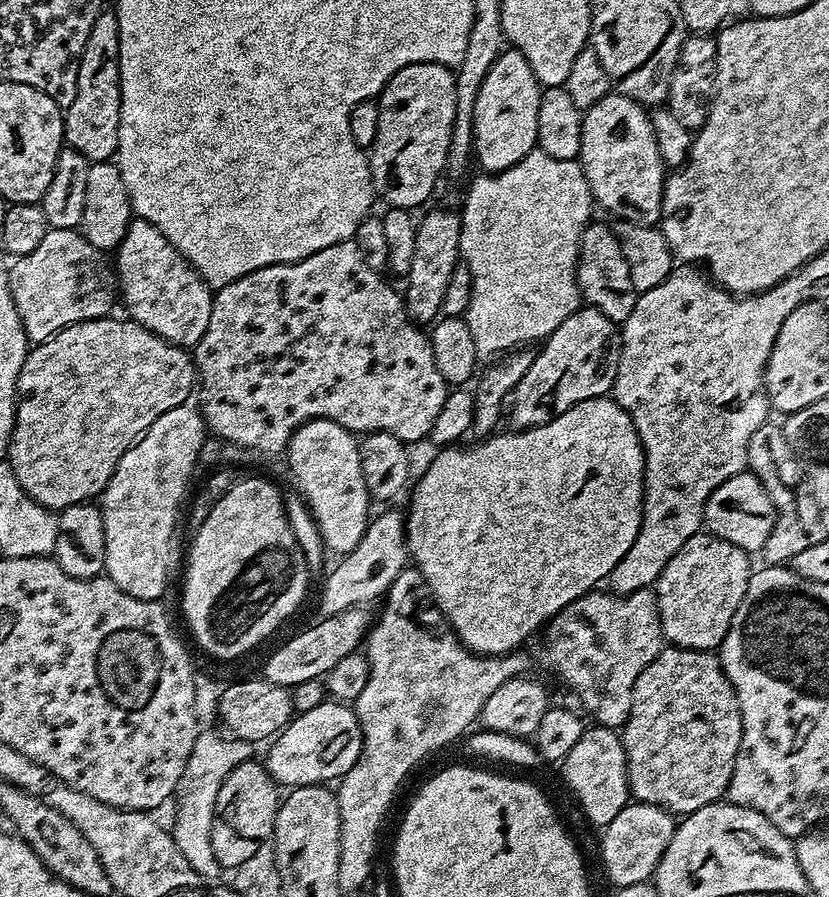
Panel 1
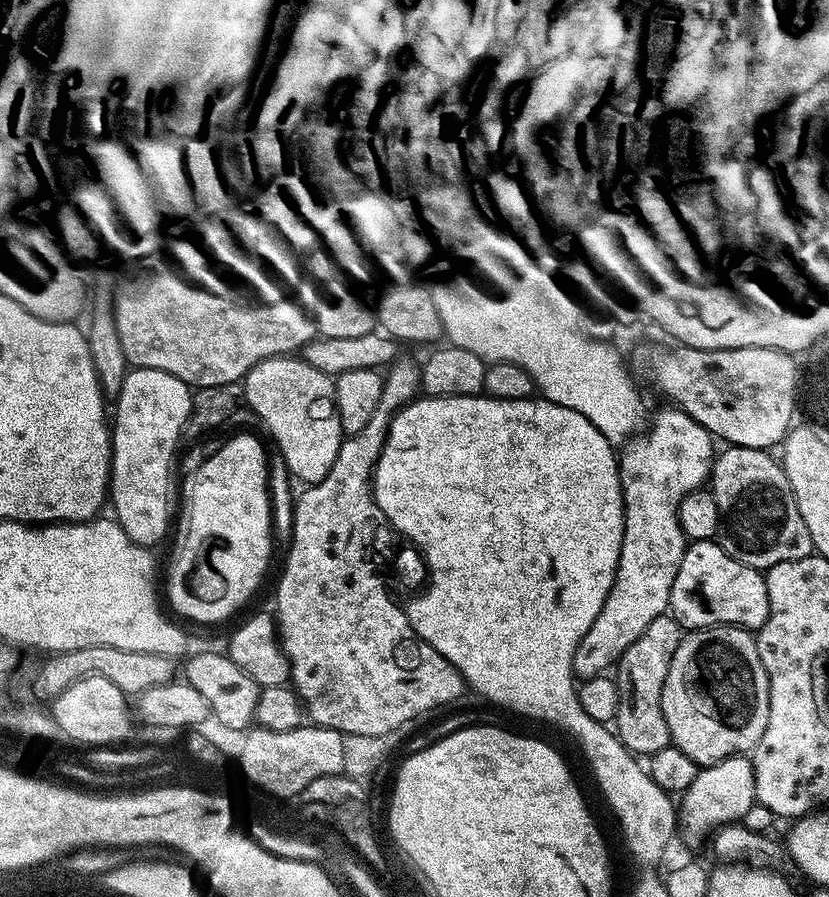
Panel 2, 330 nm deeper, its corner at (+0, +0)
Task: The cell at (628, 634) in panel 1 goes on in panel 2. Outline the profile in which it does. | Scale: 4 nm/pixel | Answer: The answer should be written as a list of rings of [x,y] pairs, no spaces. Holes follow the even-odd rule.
[[[670,614],[654,618],[642,638],[634,642],[623,654],[614,668],[614,679],[618,686],[618,714],[614,721],[615,735],[629,750],[640,758],[651,758],[658,750],[672,744],[666,718],[662,714],[662,686],[682,639],[682,629]]]

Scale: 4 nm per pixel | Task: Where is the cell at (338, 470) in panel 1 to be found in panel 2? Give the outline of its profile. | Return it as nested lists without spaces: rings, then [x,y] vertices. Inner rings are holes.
[[[299,355],[275,356],[258,362],[245,374],[242,381],[242,396],[252,407],[252,412],[268,427],[270,435],[276,439],[279,455],[283,456],[289,473],[305,485],[317,484],[326,474],[330,474],[330,466],[334,466],[334,458],[338,458],[338,450],[342,433],[340,419],[336,409],[336,385],[333,377],[322,374],[322,370],[314,370]]]

